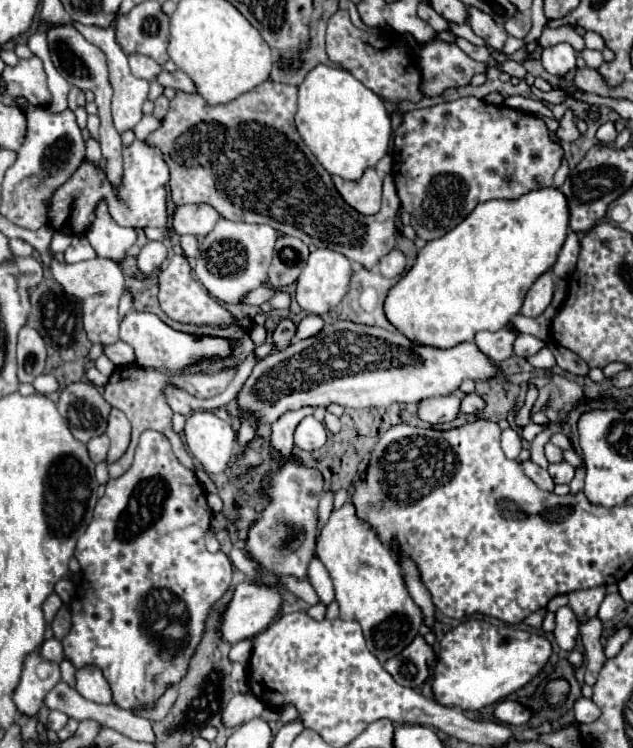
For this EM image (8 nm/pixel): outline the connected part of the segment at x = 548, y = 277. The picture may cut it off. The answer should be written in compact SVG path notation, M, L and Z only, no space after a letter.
M547 271L527 291L521 313L527 317L537 317L549 307L551 299L553 299L553 275L551 275L551 271Z

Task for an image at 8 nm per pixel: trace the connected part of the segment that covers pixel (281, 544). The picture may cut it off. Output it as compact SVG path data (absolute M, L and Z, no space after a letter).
M287 463L279 473L267 477L263 483L271 497L271 503L257 519L257 523L249 529L247 551L269 571L261 579L265 583L277 583L275 575L295 575L299 579L305 579L309 559L315 553L315 513L319 505L319 495L323 493L323 477L317 469L305 469L299 463Z

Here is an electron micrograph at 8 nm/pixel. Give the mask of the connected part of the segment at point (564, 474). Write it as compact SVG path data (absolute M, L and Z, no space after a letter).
M561 461L557 465L549 465L549 473L551 473L555 483L571 483L575 469L567 461Z

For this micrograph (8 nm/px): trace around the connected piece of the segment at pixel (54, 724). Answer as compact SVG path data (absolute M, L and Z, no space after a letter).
M51 711L49 713L49 721L47 721L47 727L53 729L53 731L59 731L63 729L63 725L67 723L67 715L61 713L61 711Z

